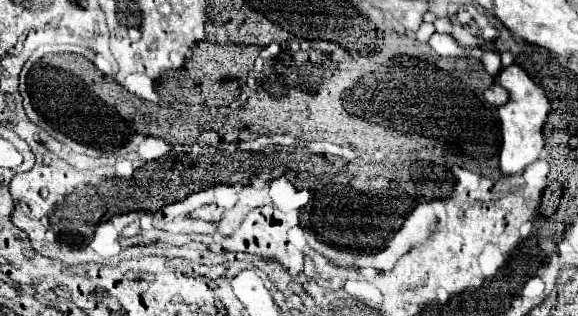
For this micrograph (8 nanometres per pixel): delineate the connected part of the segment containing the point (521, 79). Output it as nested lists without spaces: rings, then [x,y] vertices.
[[[511,64],[509,68],[503,68],[497,76],[495,82],[503,86],[509,92],[509,100],[499,106],[498,118],[501,120],[501,134],[503,134],[503,146],[501,146],[501,156],[499,156],[499,166],[503,174],[519,174],[525,170],[527,164],[539,158],[545,138],[543,138],[543,124],[549,114],[549,98],[547,90],[537,86],[527,72],[521,66]]]

